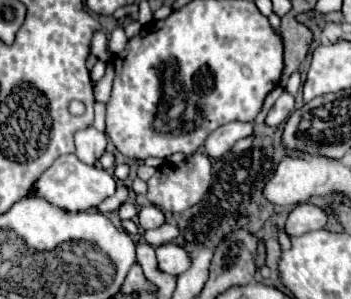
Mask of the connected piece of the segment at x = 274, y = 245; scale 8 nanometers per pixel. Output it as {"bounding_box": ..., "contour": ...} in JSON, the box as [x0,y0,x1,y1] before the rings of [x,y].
{"bounding_box":[265,238,281,272],"contour":[[[267,238],[265,240],[265,248],[267,248],[267,266],[271,268],[271,272],[277,272],[277,262],[279,262],[279,252],[281,246],[275,238]]]}

